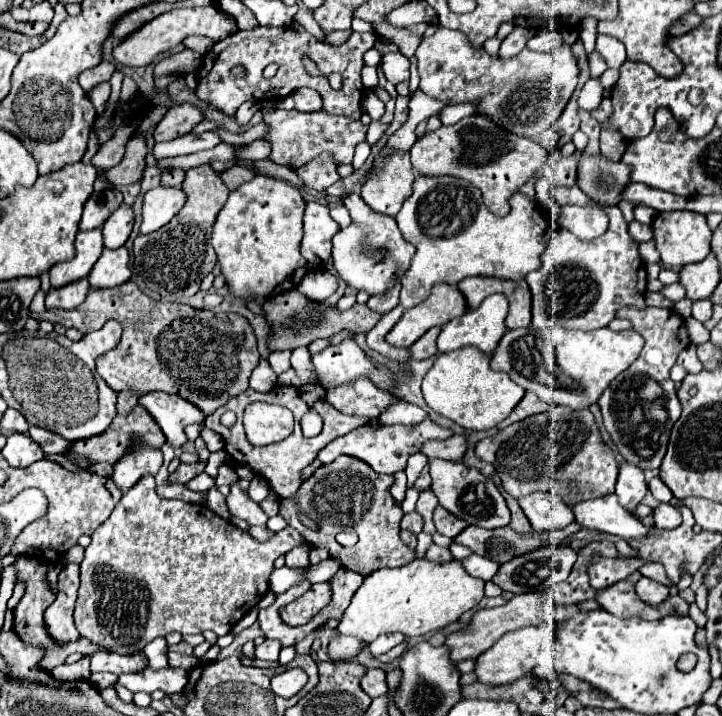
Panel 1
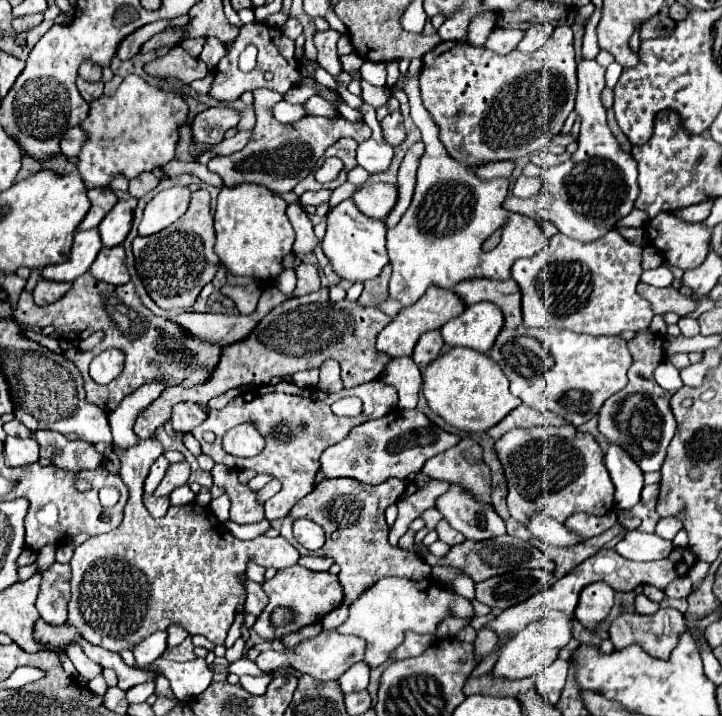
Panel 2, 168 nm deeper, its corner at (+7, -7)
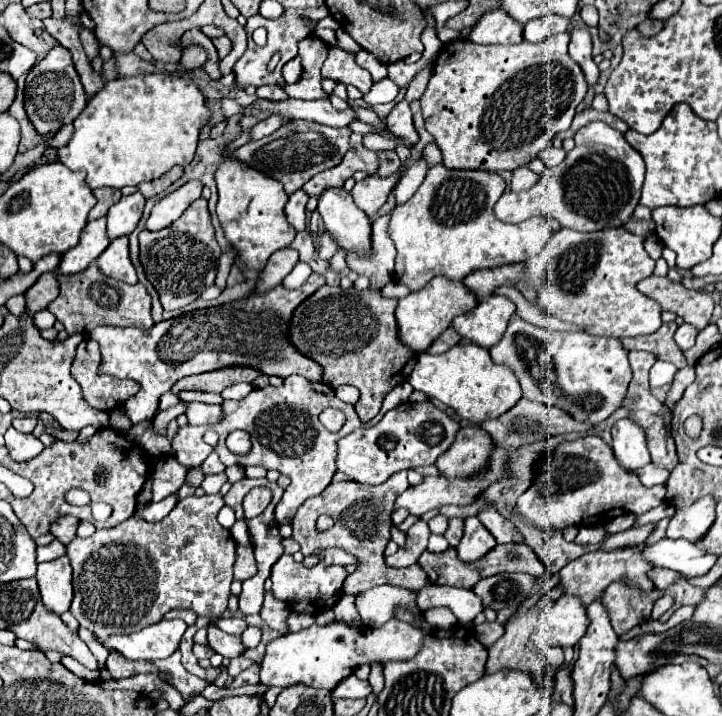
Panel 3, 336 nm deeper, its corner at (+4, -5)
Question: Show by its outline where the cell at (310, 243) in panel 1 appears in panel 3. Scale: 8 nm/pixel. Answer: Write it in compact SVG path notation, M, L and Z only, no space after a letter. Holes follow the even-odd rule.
M300 190L300 192L294 192L286 204L288 222L296 228L296 232L306 230L306 202L308 202L308 196L304 190Z

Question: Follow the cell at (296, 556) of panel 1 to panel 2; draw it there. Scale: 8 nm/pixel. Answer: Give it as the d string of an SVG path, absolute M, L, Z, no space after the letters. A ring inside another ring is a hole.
M299 564L277 570L277 574L263 584L263 590L269 596L269 604L263 610L263 614L257 618L253 628L265 640L275 640L275 638L285 636L289 632L295 632L295 630L299 630L299 628L303 628L307 624L321 622L323 616L327 616L331 610L335 610L343 602L343 588L339 586L339 580L337 580L335 574L331 574L331 572L313 572L313 570L307 570L307 568L299 566ZM279 604L293 608L293 622L289 622L285 626L273 626L271 614Z

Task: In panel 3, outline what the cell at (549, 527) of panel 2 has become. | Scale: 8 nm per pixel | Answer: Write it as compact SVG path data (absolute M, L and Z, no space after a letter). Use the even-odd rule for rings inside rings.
M654 524L648 526L640 526L640 528L628 528L624 532L618 534L608 534L598 546L602 550L614 550L614 548L624 548L624 546L638 546L644 544L648 534L654 530Z

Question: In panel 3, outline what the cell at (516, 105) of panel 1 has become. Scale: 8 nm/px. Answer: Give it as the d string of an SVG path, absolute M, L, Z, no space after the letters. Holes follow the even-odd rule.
M570 32L548 36L544 42L538 42L538 44L520 42L520 44L514 44L514 46L484 46L484 44L470 42L470 40L454 40L454 42L448 42L448 44L442 46L442 50L440 50L436 62L434 62L428 88L426 88L426 92L420 98L420 106L422 106L422 116L424 116L424 122L426 122L426 130L434 136L434 142L438 144L438 148L442 152L446 168L488 170L488 172L516 170L520 166L526 166L532 158L536 158L538 152L544 150L558 132L570 128L574 112L576 112L576 106L584 100L588 84L584 80L584 74L582 74L580 66L568 56L568 42L570 42Z

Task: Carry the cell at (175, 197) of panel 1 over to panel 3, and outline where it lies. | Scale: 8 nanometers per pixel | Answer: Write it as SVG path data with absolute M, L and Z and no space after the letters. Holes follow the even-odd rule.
M190 180L178 190L170 192L162 200L158 200L150 212L150 218L146 220L148 230L162 230L170 226L174 220L182 216L182 212L202 194L202 182Z

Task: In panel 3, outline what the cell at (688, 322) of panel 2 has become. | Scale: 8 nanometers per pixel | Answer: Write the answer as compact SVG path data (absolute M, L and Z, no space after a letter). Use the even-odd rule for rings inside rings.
M682 324L682 326L676 330L674 340L676 340L676 344L686 352L688 348L694 346L696 336L698 336L698 330L696 330L692 324Z

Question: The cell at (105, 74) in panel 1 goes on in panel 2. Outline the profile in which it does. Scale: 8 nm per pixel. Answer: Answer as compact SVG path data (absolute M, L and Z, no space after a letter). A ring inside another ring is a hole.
M83 60L83 64L79 66L79 76L89 80L89 82L99 82L101 80L101 68L95 62L89 62L89 60L85 62Z

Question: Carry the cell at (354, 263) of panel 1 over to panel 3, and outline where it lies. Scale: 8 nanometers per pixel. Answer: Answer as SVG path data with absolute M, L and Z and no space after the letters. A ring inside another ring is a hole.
M330 188L320 194L318 212L326 230L342 252L354 252L362 258L370 256L372 224L370 218L358 210L352 196L344 188Z

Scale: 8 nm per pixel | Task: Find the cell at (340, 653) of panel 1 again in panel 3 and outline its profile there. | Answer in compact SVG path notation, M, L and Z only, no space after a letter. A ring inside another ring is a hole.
M390 620L378 630L360 632L344 622L332 622L328 626L312 624L306 630L284 634L272 640L266 646L266 654L262 660L260 682L266 686L292 686L292 684L306 684L314 688L334 690L340 680L350 676L360 664L370 664L374 660L380 662L404 662L412 660L422 644L426 632L422 628L414 628L400 620Z

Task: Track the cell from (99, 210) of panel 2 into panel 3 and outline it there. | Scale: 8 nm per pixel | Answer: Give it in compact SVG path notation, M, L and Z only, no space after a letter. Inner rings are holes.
M98 188L98 190L94 190L94 196L96 196L98 202L96 202L96 206L90 210L88 220L96 220L96 218L106 216L108 208L110 208L112 204L116 204L122 194L120 194L120 190L116 190L116 188Z

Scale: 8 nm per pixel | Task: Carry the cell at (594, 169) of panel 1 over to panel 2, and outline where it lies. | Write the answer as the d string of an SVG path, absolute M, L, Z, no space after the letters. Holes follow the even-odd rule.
M581 60L577 64L579 92L575 112L581 116L581 134L577 152L559 166L545 170L543 188L531 198L509 196L503 202L503 208L517 212L535 220L549 220L569 238L591 242L605 236L615 224L625 218L639 196L637 184L637 162L629 152L623 152L613 132L607 126L605 108L599 100L601 90L605 88L605 68L595 60Z

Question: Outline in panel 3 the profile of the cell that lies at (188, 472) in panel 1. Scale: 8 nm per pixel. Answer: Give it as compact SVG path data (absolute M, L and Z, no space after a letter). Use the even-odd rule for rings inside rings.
M172 456L160 458L156 462L156 470L154 470L154 486L152 486L154 498L152 500L160 502L168 494L178 492L186 480L186 472L188 472L188 468L178 464L178 460L174 460Z

